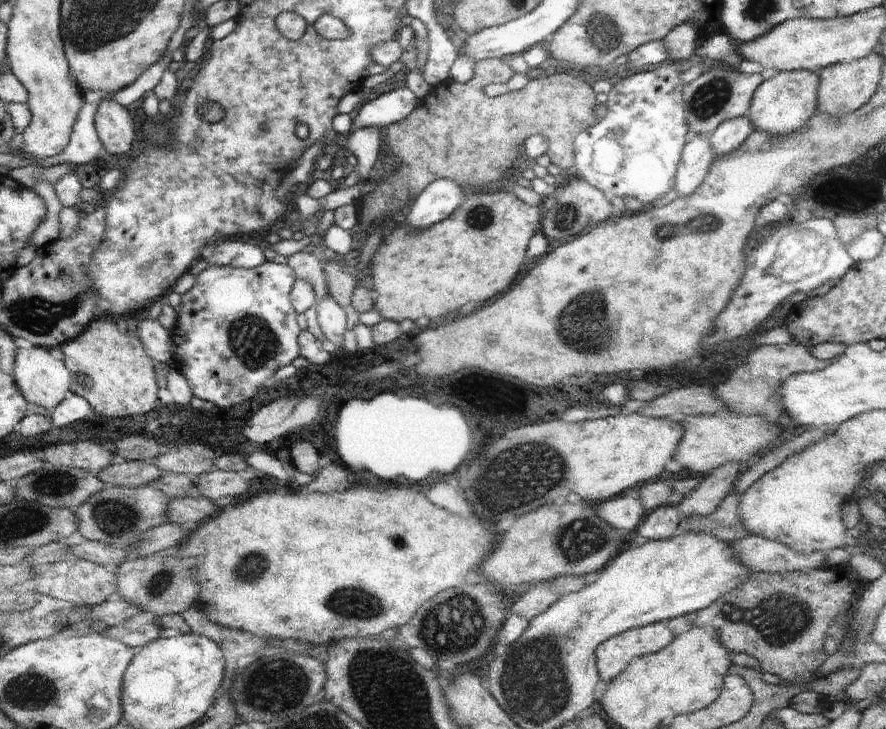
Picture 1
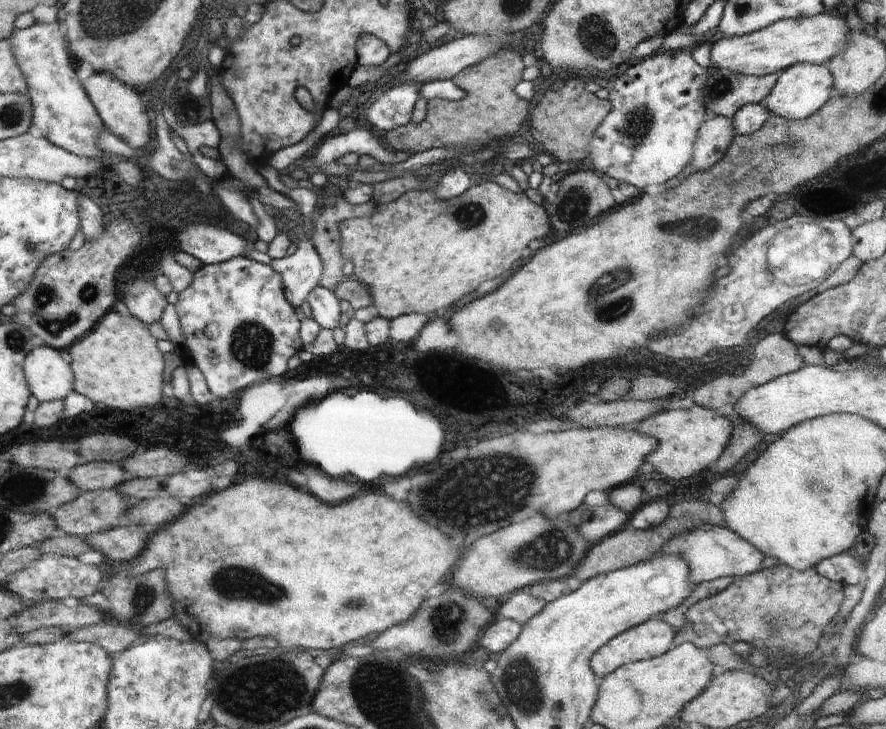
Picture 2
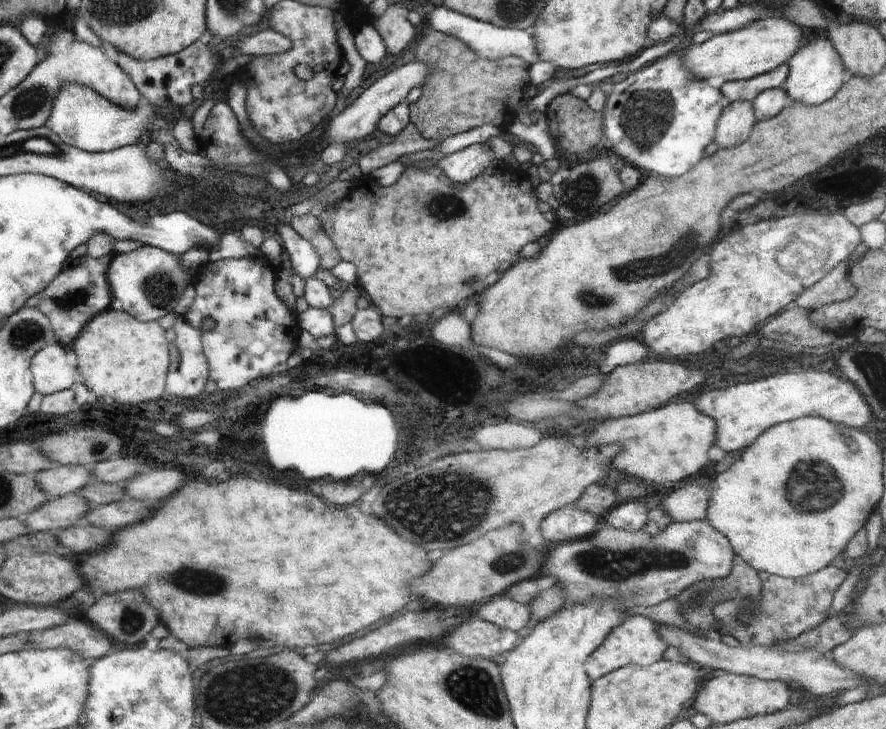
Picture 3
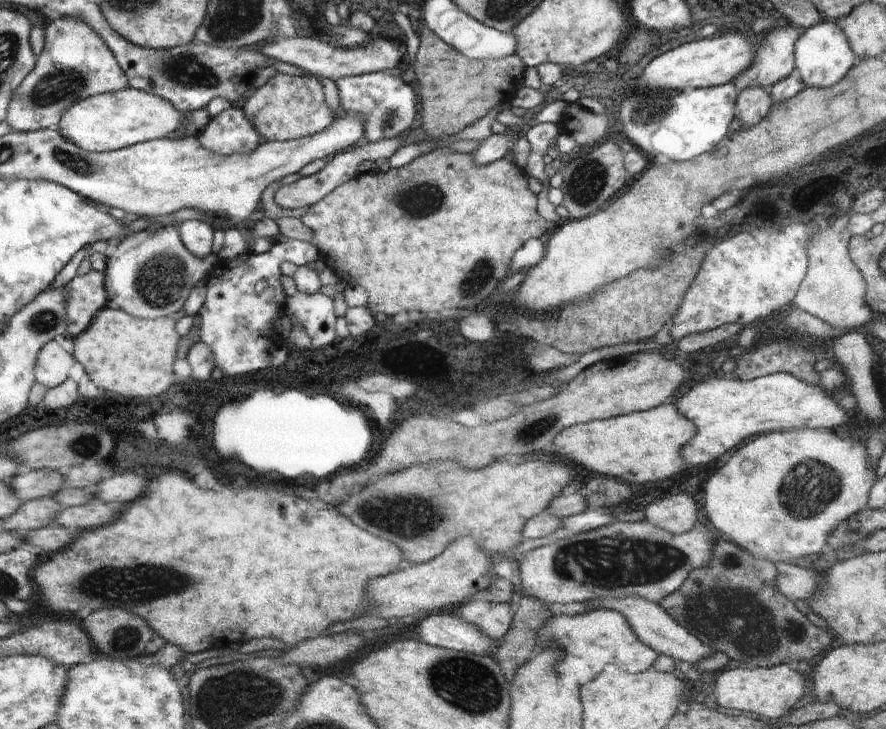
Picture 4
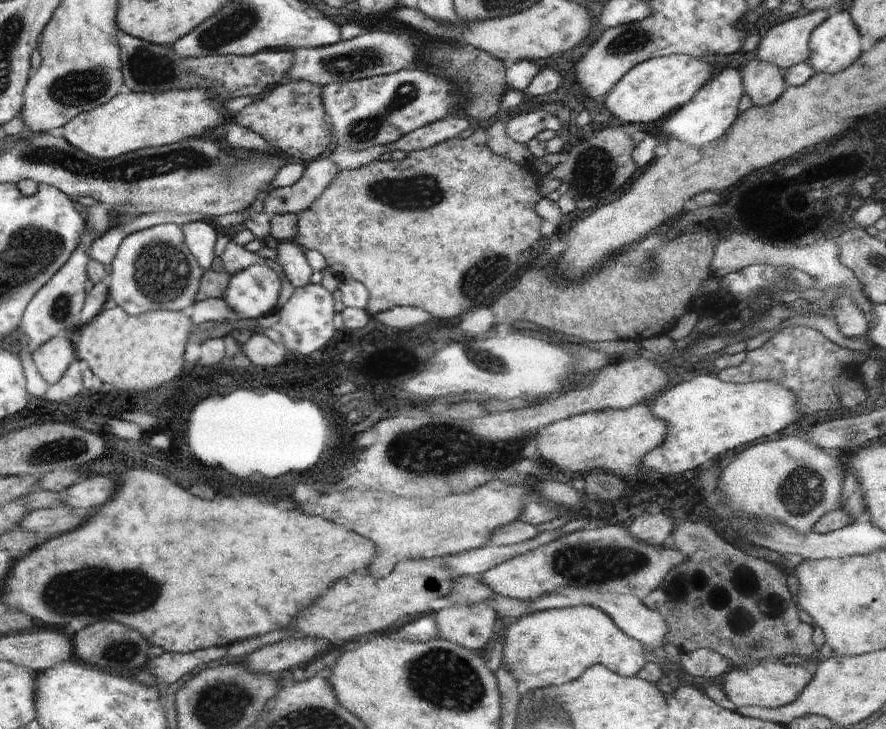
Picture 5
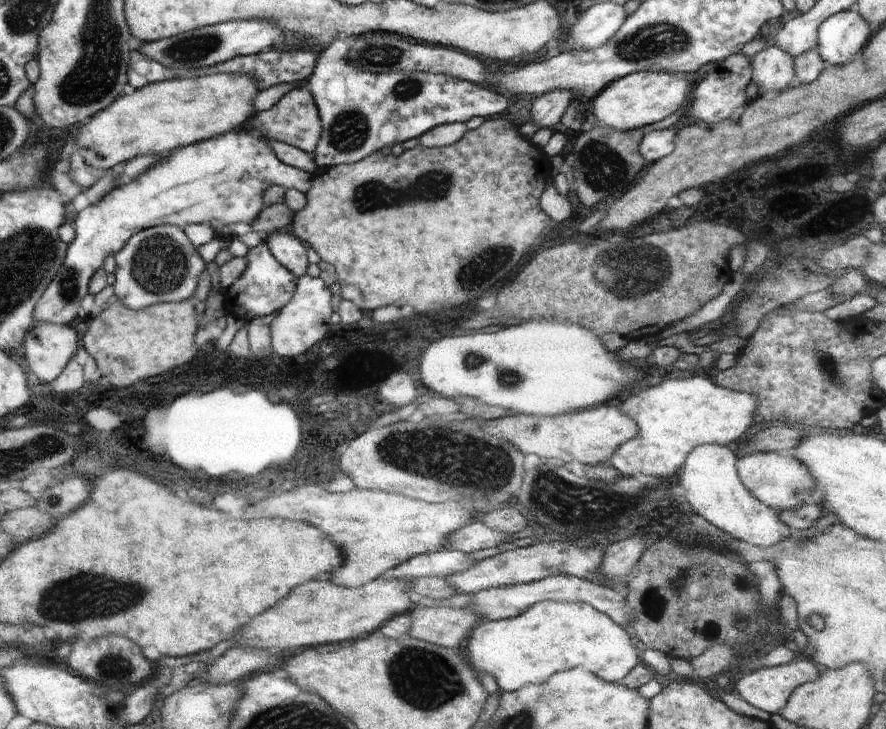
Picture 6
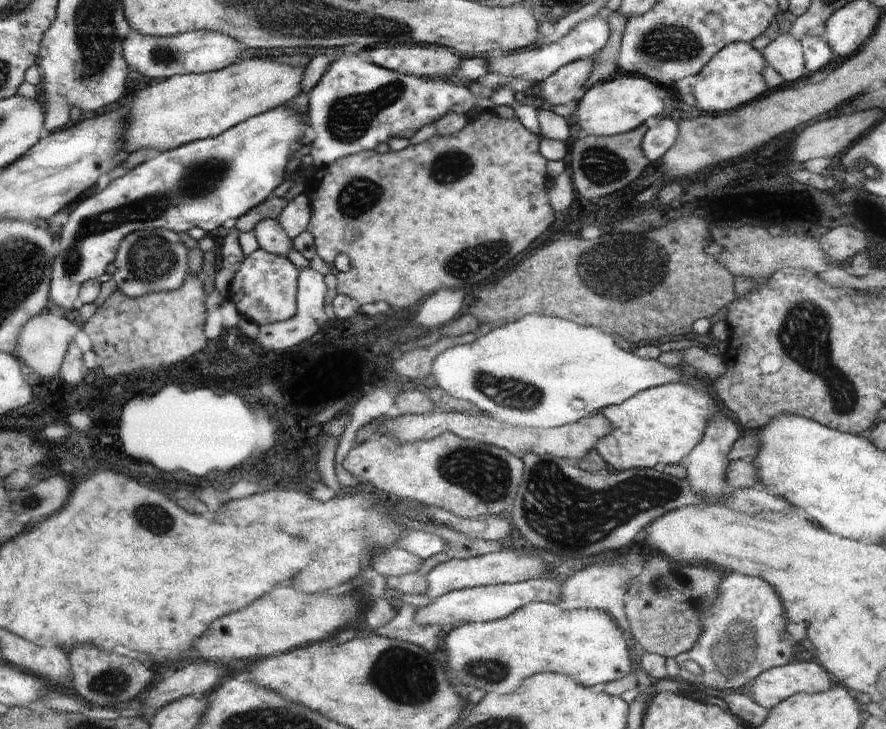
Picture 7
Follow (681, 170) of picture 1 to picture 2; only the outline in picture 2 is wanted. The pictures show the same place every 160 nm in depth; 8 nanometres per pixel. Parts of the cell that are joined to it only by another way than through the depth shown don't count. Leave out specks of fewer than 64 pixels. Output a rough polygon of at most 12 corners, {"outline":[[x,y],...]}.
{"outline":[[710,116],[699,128],[691,162],[705,171],[736,136],[732,118]]}

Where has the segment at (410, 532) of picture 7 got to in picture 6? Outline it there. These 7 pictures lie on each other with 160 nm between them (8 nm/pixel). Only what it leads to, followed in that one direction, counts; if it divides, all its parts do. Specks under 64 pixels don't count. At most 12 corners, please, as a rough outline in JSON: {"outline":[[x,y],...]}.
{"outline":[[477,518],[449,536],[447,548],[470,554],[504,543],[508,533]]}

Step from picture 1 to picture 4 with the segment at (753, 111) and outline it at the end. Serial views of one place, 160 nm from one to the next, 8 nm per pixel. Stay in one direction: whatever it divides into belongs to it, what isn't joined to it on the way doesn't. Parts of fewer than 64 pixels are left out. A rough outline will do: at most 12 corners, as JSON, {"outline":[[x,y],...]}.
{"outline":[[840,21],[808,27],[794,73],[807,86],[836,84],[860,58]]}

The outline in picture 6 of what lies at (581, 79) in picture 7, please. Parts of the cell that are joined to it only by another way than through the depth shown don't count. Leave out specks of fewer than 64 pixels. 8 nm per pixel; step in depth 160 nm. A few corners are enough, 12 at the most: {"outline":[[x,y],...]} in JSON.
{"outline":[[558,89],[537,96],[529,111],[539,129],[560,127],[575,94]]}

